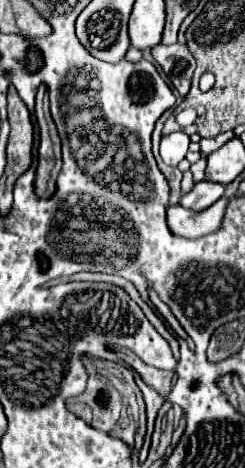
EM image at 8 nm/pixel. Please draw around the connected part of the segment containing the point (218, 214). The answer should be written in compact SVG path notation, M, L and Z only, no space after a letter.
M223 196L213 206L205 208L201 212L191 212L183 206L169 206L167 224L173 230L173 234L177 234L177 236L201 238L201 236L207 236L209 232L217 232L221 228L227 204L229 204L229 198Z

